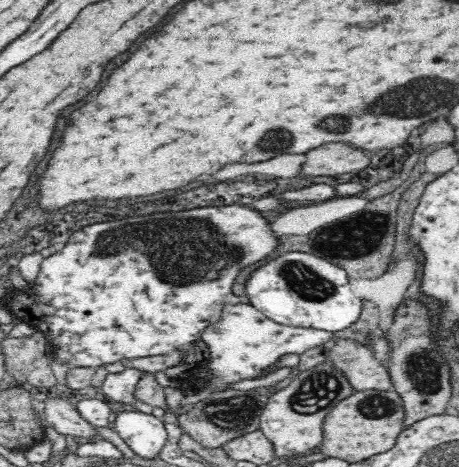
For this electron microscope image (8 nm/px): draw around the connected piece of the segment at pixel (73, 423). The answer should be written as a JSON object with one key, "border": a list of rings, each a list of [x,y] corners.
{"border":[[[47,398],[43,403],[43,423],[45,427],[53,428],[60,434],[72,434],[76,437],[95,439],[93,425],[84,419],[72,405],[64,398]]]}

